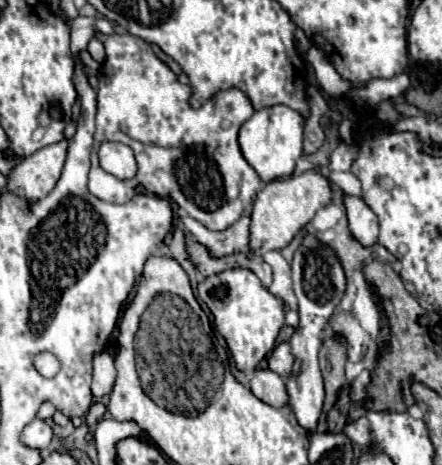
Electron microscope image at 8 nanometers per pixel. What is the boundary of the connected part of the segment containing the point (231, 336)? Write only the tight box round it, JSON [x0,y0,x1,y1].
[198,268,284,372]

